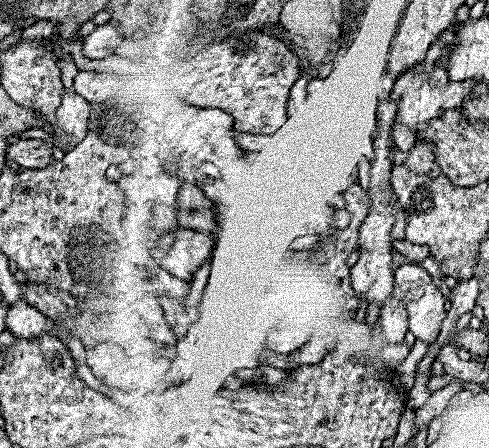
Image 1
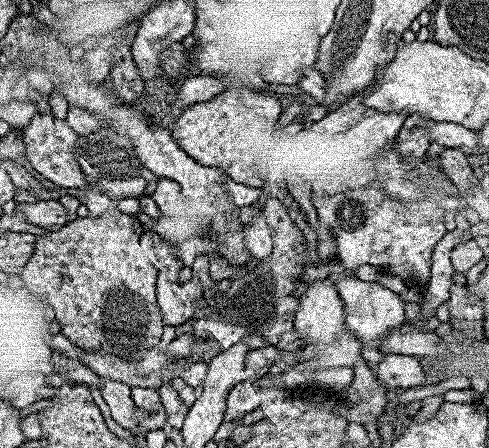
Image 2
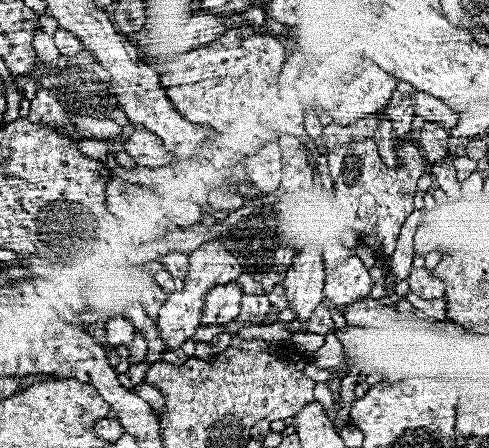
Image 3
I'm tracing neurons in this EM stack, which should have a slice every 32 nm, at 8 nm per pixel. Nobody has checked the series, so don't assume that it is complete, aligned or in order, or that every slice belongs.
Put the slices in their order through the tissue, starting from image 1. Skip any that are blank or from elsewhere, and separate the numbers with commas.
1, 2, 3

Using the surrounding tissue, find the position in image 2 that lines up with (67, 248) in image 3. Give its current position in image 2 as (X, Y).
(125, 345)

